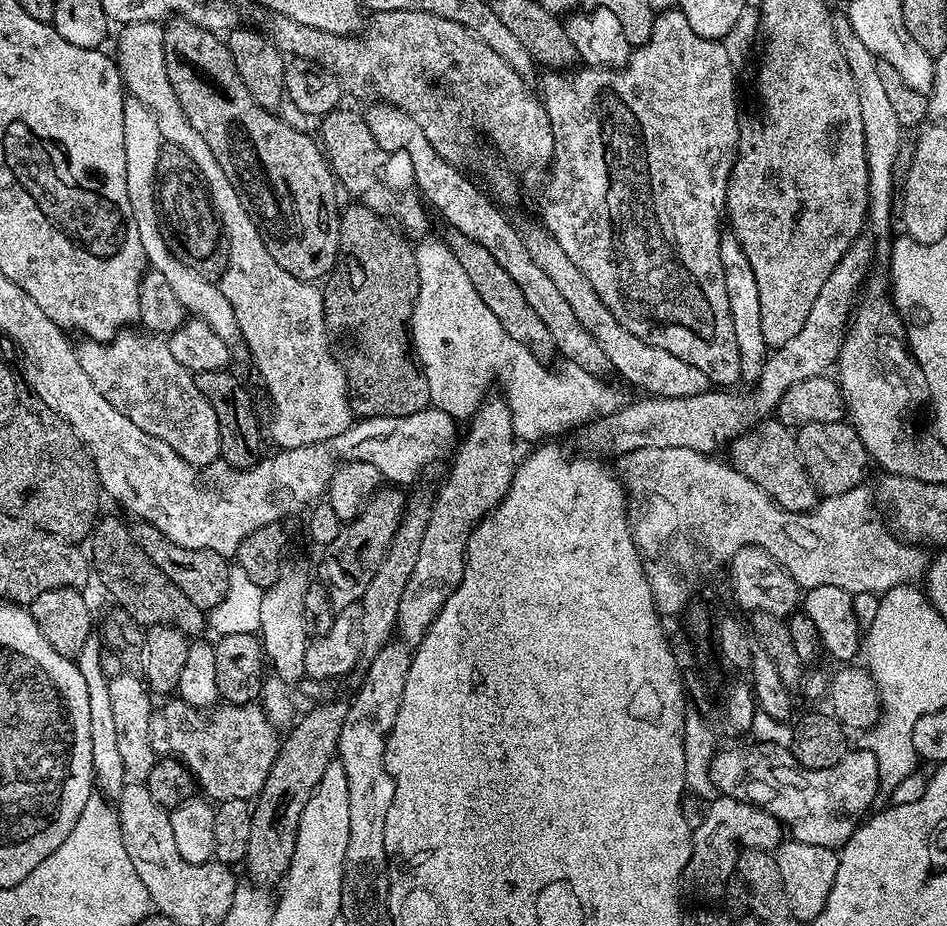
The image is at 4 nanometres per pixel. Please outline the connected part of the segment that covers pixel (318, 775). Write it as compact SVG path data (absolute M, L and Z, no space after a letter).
M332 700L321 708L312 708L304 717L291 725L292 733L288 741L279 745L274 766L264 783L264 789L254 801L252 821L250 822L250 850L246 867L251 883L257 886L279 885L282 877L288 873L290 862L294 858L294 846L298 838L298 822L306 802L310 802L312 790L322 780L326 766L337 755L340 747L342 726L346 722L349 701Z

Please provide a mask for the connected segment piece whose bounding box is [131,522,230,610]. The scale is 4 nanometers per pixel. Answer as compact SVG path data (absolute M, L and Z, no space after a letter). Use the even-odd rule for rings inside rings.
M143 522L133 523L131 530L146 558L150 558L150 562L154 562L154 566L158 566L158 570L162 570L162 574L166 574L166 578L170 578L170 582L174 582L174 586L178 586L178 590L182 590L182 594L186 594L186 598L194 602L194 606L211 610L226 598L230 564L225 557L214 554L214 550L194 550L178 546L157 528Z

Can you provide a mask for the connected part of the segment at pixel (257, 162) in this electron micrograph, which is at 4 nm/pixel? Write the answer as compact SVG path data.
M177 19L164 29L164 49L170 86L174 86L174 94L178 94L178 102L182 102L186 118L190 118L190 126L202 134L214 158L218 158L218 166L222 166L226 178L234 182L234 190L238 190L242 206L246 206L250 218L258 226L262 242L266 242L266 250L270 250L270 258L274 258L286 274L294 274L294 278L323 281L327 272L336 267L334 255L335 246L340 243L341 209L336 208L338 181L321 145L315 139L312 141L311 135L294 130L278 114L266 111L250 98L250 90L246 90L242 78L236 75L227 43L215 31L190 20Z

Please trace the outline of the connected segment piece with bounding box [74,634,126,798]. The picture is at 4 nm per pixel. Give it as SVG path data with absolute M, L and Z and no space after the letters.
M93 634L86 638L82 650L74 657L82 679L86 682L86 694L90 694L90 750L92 751L92 770L95 783L105 797L119 797L124 788L126 777L122 766L122 754L118 750L118 733L114 727L114 710L110 710L109 676L102 674L102 640L99 635Z

